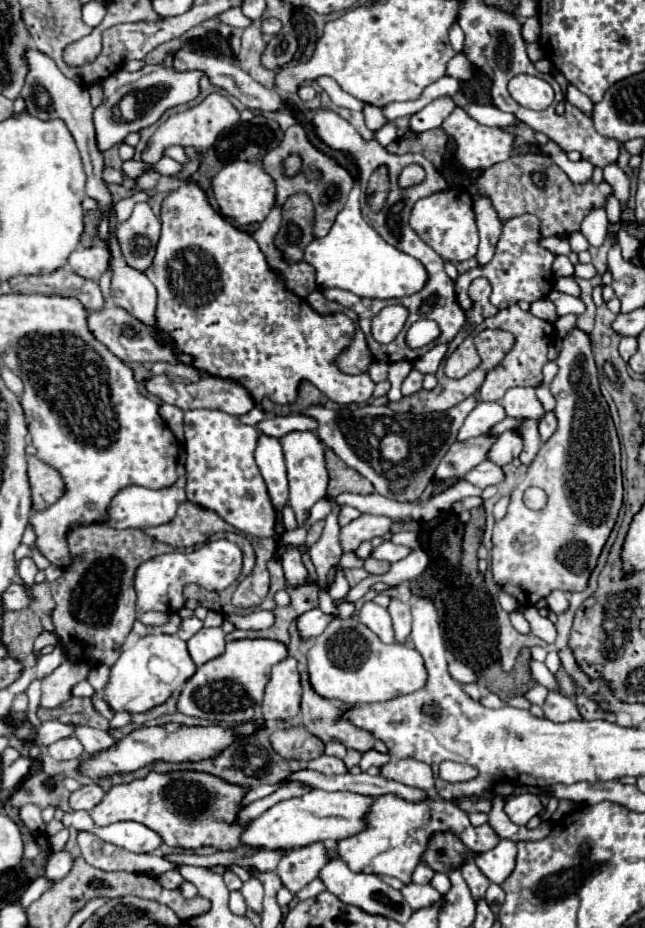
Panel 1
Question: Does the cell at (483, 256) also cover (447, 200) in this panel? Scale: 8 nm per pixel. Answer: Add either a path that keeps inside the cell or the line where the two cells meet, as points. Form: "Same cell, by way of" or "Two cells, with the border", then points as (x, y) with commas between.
Two cells, with the border (473, 202), (475, 222), (479, 233), (478, 252), (476, 253), (475, 258)

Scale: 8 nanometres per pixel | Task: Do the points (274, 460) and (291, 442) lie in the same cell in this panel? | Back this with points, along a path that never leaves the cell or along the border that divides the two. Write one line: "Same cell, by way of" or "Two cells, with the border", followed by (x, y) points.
Two cells, with the border (280, 440), (280, 443), (282, 444), (283, 454), (285, 457), (285, 464), (287, 465), (287, 476), (289, 481), (289, 504)

